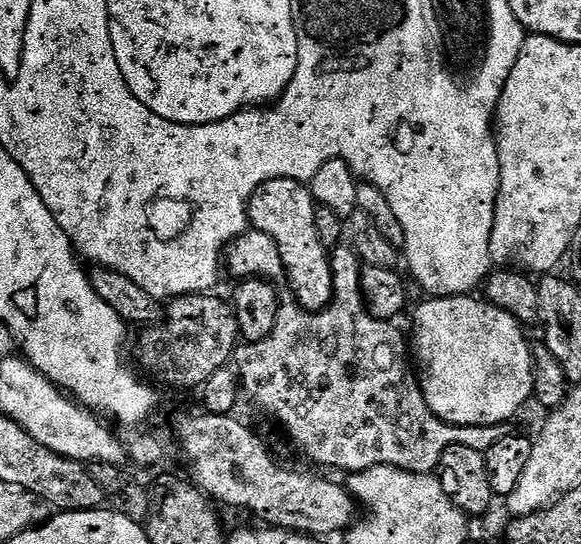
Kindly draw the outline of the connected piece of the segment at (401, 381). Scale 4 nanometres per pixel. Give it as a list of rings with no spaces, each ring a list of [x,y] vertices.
[[[341,245],[331,252],[330,258],[332,261],[332,281],[334,284],[334,294],[331,304],[322,311],[306,311],[297,303],[295,295],[291,293],[281,294],[277,309],[277,324],[274,325],[273,332],[260,343],[249,343],[241,346],[234,359],[234,363],[240,366],[240,369],[238,368],[238,375],[242,380],[243,390],[245,392],[248,390],[249,397],[266,414],[273,415],[288,430],[289,437],[300,446],[300,451],[306,458],[313,459],[320,467],[337,467],[338,470],[344,471],[343,473],[365,471],[371,467],[397,467],[415,475],[427,475],[439,468],[442,453],[446,453],[446,449],[450,445],[465,445],[469,446],[470,449],[478,449],[485,452],[496,441],[500,441],[502,438],[514,433],[512,425],[508,423],[496,424],[494,426],[454,426],[438,418],[433,413],[433,410],[430,409],[430,405],[426,405],[417,372],[413,370],[410,364],[410,347],[406,342],[405,336],[404,339],[400,336],[400,331],[395,327],[397,325],[395,322],[374,318],[368,312],[367,305],[364,304],[362,289],[360,288],[362,264],[358,256],[346,245]]]

